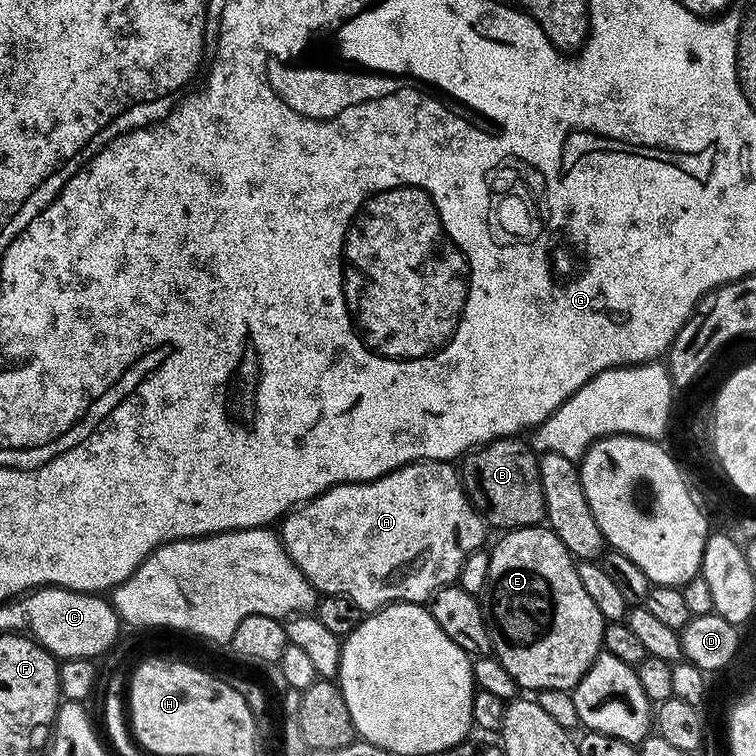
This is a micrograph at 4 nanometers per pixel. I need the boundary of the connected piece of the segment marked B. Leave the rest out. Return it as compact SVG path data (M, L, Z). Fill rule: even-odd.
M505 438L492 440L467 453L464 465L459 465L460 484L468 493L468 502L484 517L485 525L492 524L499 530L511 530L513 528L534 528L545 519L544 495L542 494L542 482L540 481L540 468L537 455L527 443L520 438Z

